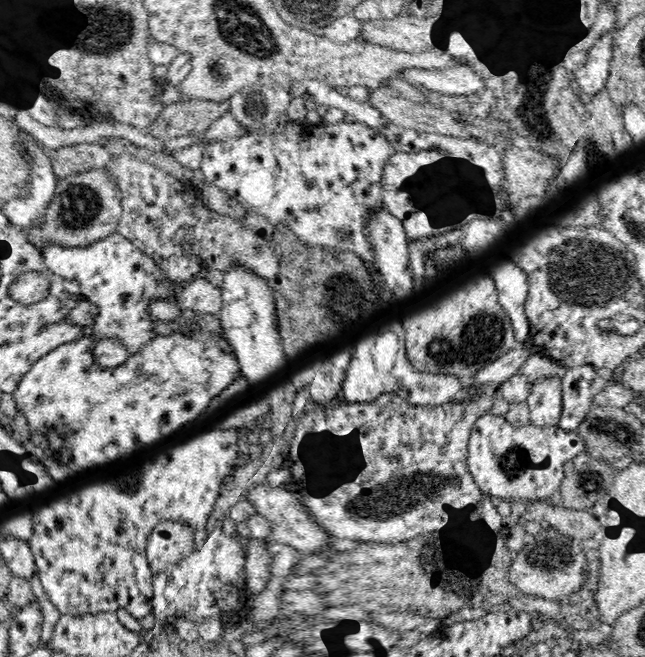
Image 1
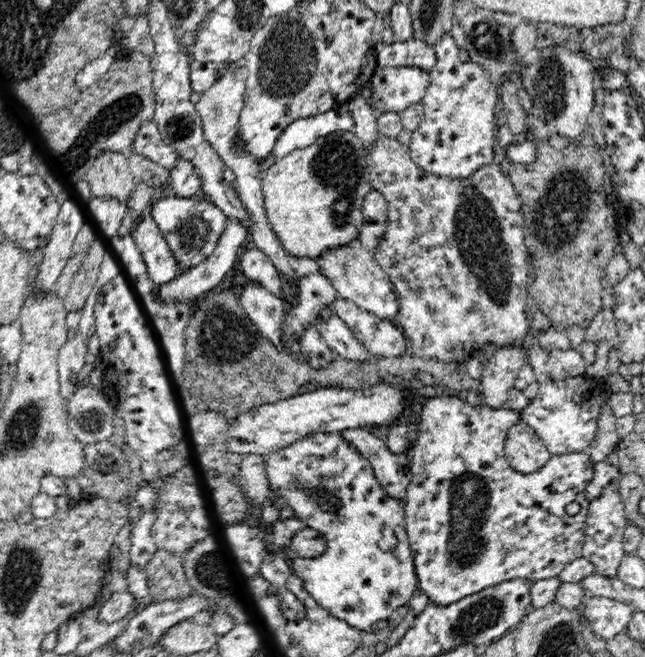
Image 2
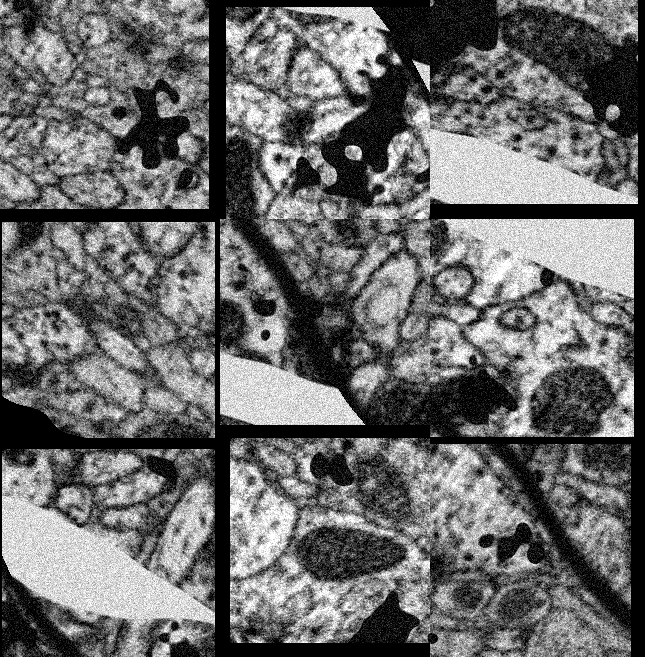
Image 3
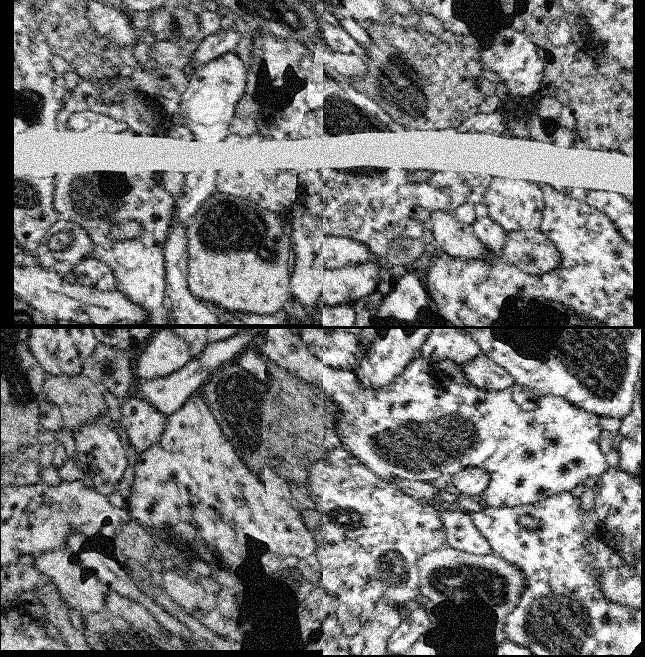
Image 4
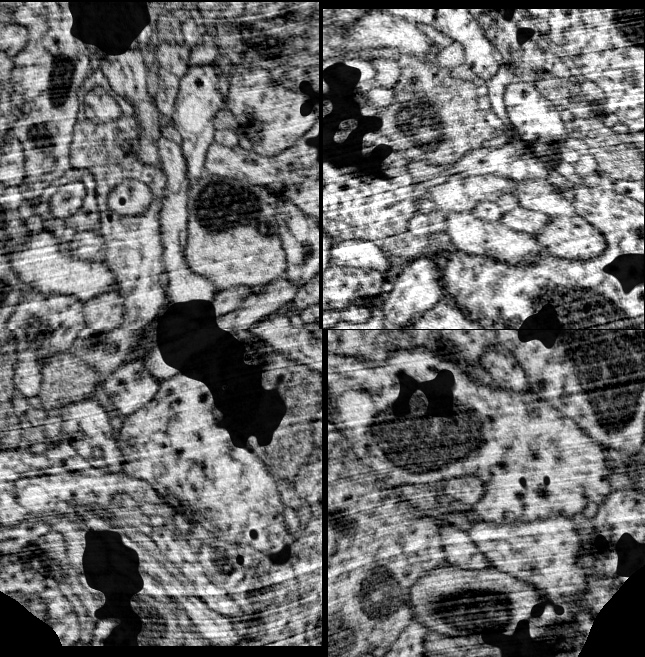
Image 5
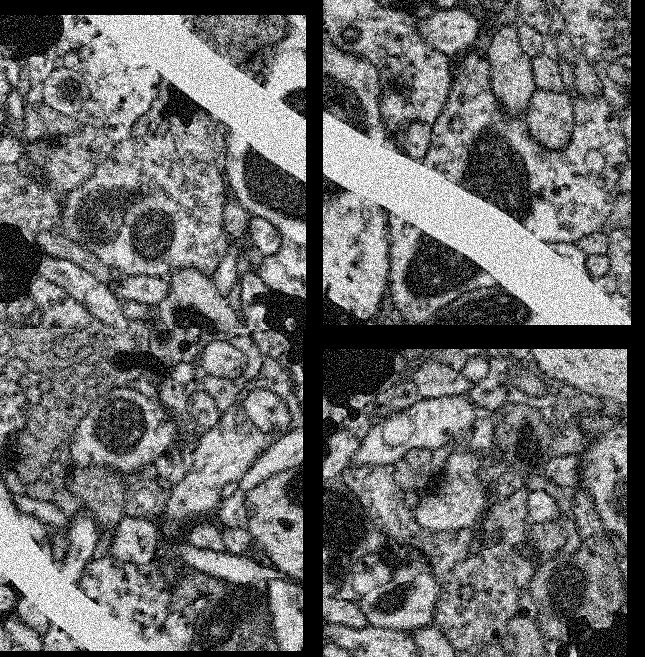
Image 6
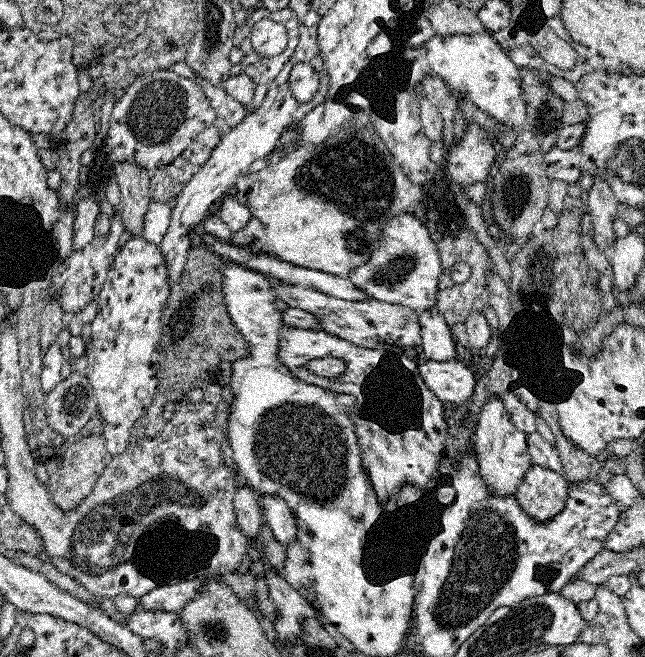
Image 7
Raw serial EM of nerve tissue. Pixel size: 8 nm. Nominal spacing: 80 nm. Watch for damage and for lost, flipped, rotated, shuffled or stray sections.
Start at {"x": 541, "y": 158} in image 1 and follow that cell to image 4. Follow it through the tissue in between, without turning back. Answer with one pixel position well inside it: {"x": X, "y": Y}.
{"x": 80, "y": 399}

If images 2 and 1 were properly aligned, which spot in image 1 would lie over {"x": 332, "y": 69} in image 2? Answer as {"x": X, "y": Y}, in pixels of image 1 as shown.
{"x": 569, "y": 320}

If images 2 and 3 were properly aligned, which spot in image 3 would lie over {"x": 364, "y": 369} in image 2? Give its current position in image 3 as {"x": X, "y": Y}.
{"x": 153, "y": 513}

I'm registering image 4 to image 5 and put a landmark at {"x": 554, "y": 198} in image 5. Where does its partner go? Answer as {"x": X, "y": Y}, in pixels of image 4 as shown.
{"x": 523, "y": 209}

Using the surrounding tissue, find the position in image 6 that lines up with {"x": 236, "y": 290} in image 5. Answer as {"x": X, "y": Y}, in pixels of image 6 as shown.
{"x": 264, "y": 551}

